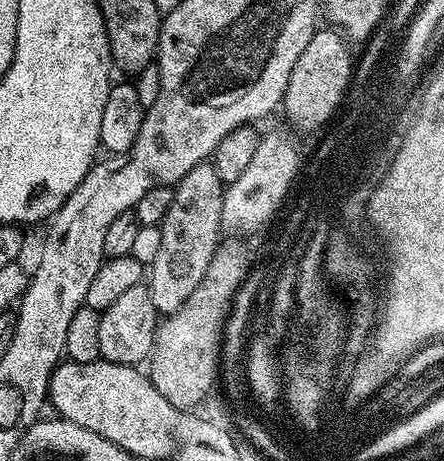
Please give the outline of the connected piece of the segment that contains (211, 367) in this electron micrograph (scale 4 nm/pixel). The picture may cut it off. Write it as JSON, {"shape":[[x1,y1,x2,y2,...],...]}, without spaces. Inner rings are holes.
{"shape":[[242,243,219,246,200,285,176,313,165,316,154,333,154,349,149,356,148,377,174,407,194,409,214,387,220,375,220,360,226,321,233,299,252,270,252,260]]}

